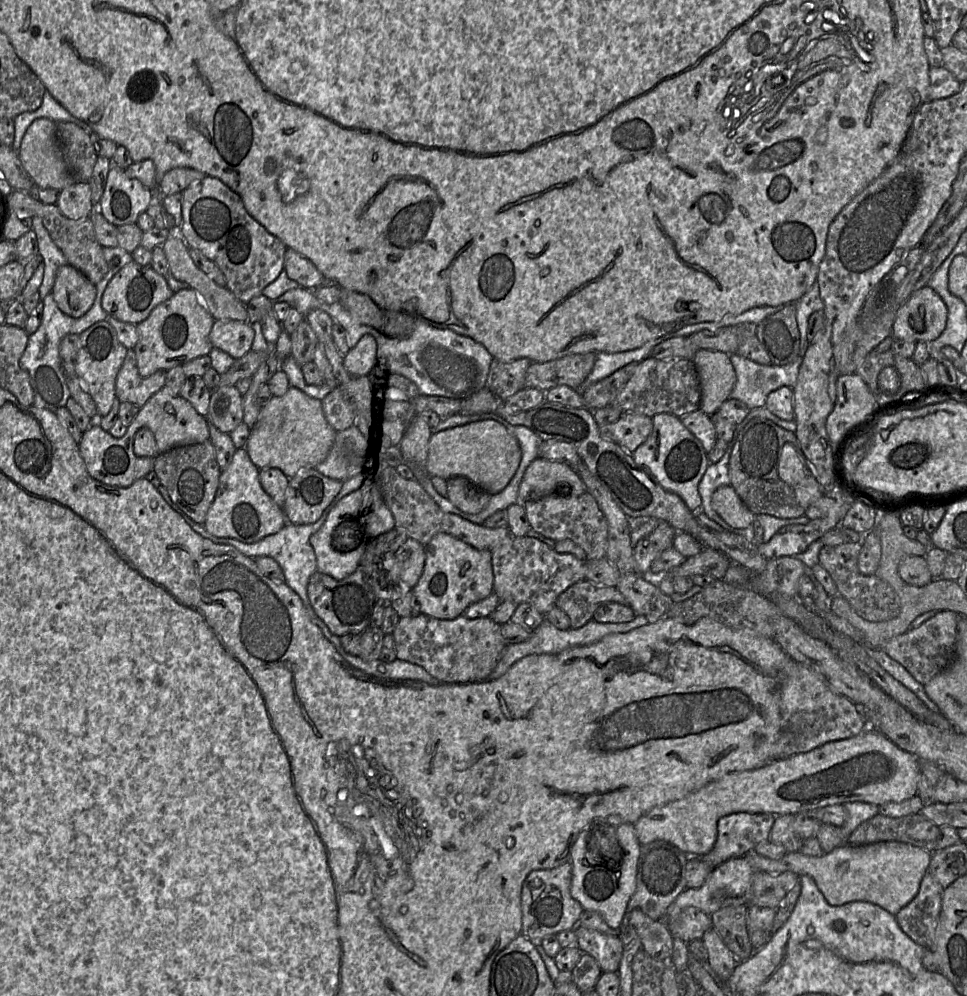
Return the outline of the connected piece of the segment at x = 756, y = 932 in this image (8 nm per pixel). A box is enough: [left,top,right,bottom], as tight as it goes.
[747,905,776,951]

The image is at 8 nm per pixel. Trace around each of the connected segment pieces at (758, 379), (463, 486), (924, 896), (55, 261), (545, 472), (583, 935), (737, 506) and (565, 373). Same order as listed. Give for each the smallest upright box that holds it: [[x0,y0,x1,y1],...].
[[729,348,805,410],[447,477,491,514],[895,871,944,948],[32,217,68,299],[519,457,587,502],[575,925,623,972],[711,485,755,528],[525,352,595,393]]

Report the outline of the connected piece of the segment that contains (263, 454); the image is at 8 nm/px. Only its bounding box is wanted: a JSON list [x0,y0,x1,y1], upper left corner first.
[244,386,335,478]

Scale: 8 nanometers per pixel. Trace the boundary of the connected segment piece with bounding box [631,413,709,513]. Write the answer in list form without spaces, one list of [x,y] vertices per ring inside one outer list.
[[[668,413],[652,417],[653,429],[648,438],[633,452],[634,462],[648,471],[665,490],[679,496],[687,508],[696,513],[701,506],[698,485],[708,465],[708,455],[701,442],[681,423]]]

